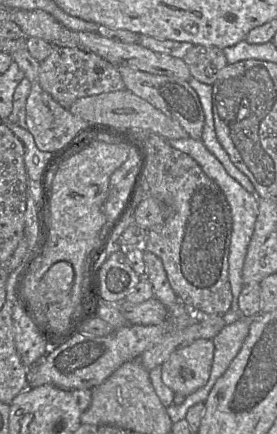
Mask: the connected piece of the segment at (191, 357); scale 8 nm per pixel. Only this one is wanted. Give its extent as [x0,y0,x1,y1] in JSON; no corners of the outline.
[162,339,214,395]

